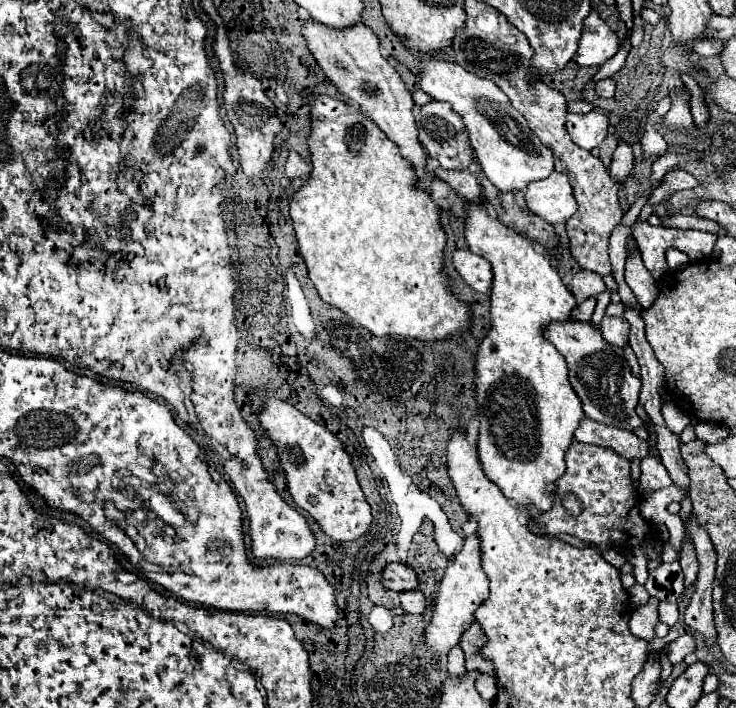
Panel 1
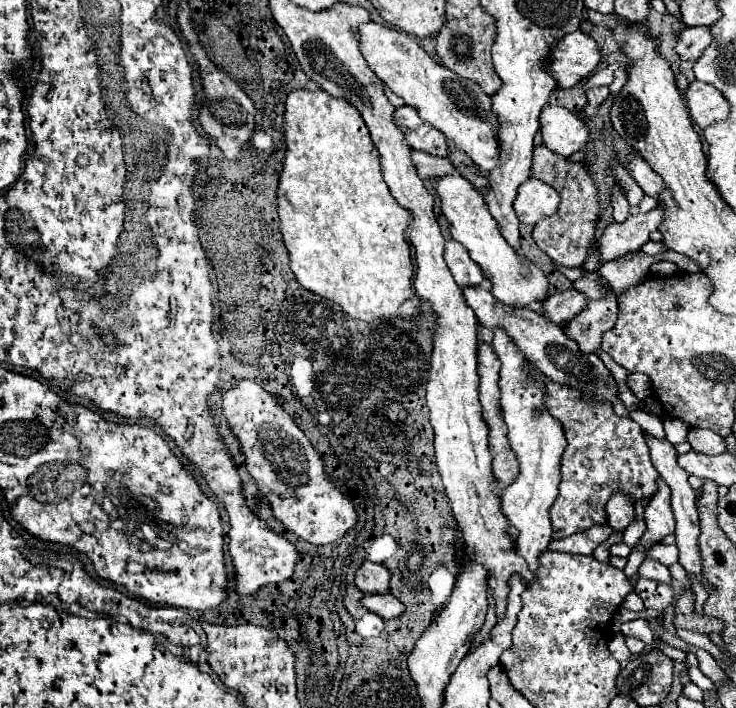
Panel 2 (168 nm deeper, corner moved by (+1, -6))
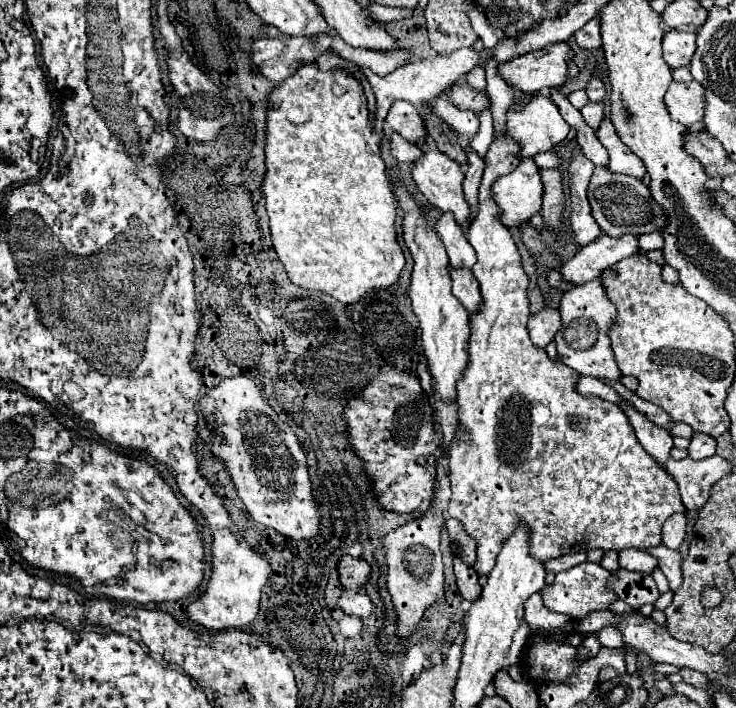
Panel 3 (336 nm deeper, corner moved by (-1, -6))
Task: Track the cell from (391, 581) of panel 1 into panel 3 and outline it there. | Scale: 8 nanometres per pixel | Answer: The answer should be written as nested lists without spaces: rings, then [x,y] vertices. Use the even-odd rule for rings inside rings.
[[[343,555],[337,563],[337,571],[339,571],[339,583],[345,589],[359,591],[361,585],[367,581],[371,567],[363,559],[353,559],[349,555]]]

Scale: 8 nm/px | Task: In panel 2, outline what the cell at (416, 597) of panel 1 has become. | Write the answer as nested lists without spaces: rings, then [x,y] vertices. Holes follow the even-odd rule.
[[[391,593],[365,595],[363,597],[363,607],[367,607],[369,611],[375,611],[383,619],[395,619],[395,617],[401,617],[405,613],[405,605],[397,597],[393,597]]]

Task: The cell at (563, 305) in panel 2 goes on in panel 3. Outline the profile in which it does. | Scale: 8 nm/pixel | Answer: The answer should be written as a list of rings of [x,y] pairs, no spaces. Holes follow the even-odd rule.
[[[551,307],[539,311],[529,319],[527,331],[533,345],[539,349],[545,349],[553,341],[553,335],[559,331],[559,311]]]

